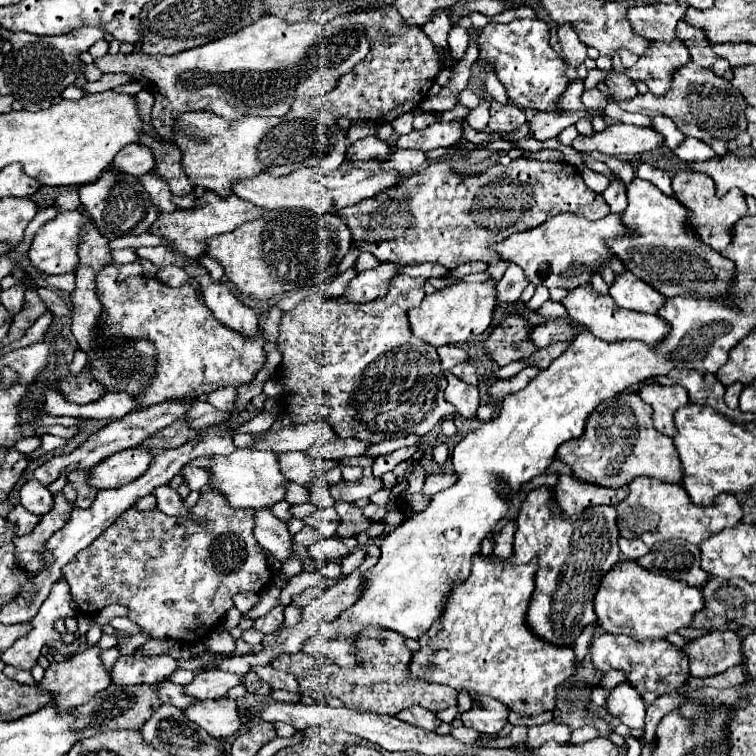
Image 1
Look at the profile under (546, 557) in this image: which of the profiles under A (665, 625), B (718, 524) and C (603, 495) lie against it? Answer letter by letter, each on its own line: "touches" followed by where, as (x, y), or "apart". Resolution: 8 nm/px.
A: touches (599, 588)
B: touches (617, 522)
C: touches (579, 510)

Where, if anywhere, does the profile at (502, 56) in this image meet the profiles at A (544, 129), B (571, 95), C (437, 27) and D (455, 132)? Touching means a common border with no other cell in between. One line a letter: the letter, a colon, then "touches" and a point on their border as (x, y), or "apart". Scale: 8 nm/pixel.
A: touches (546, 110)
B: touches (559, 96)
C: apart
D: apart

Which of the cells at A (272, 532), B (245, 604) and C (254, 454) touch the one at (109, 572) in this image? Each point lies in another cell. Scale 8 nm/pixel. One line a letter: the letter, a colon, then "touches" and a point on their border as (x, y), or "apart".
A: touches (254, 535)
B: touches (243, 591)
C: touches (229, 502)

